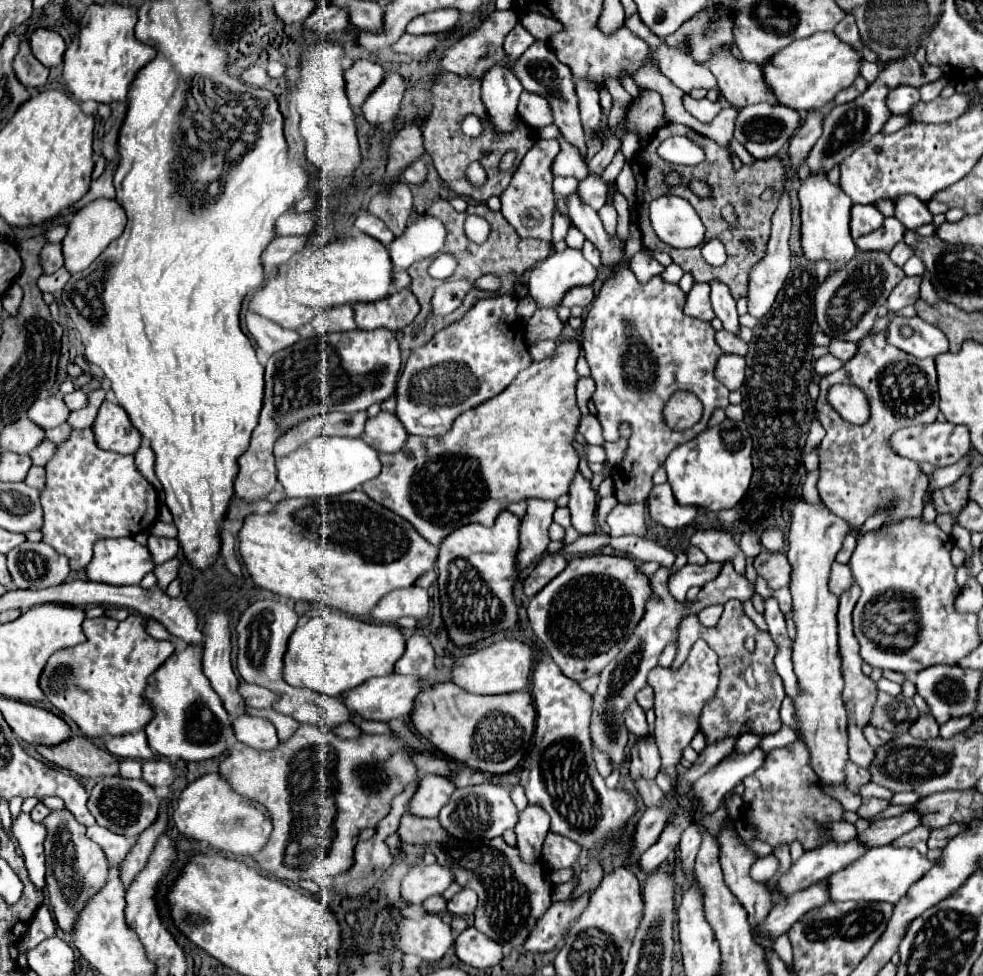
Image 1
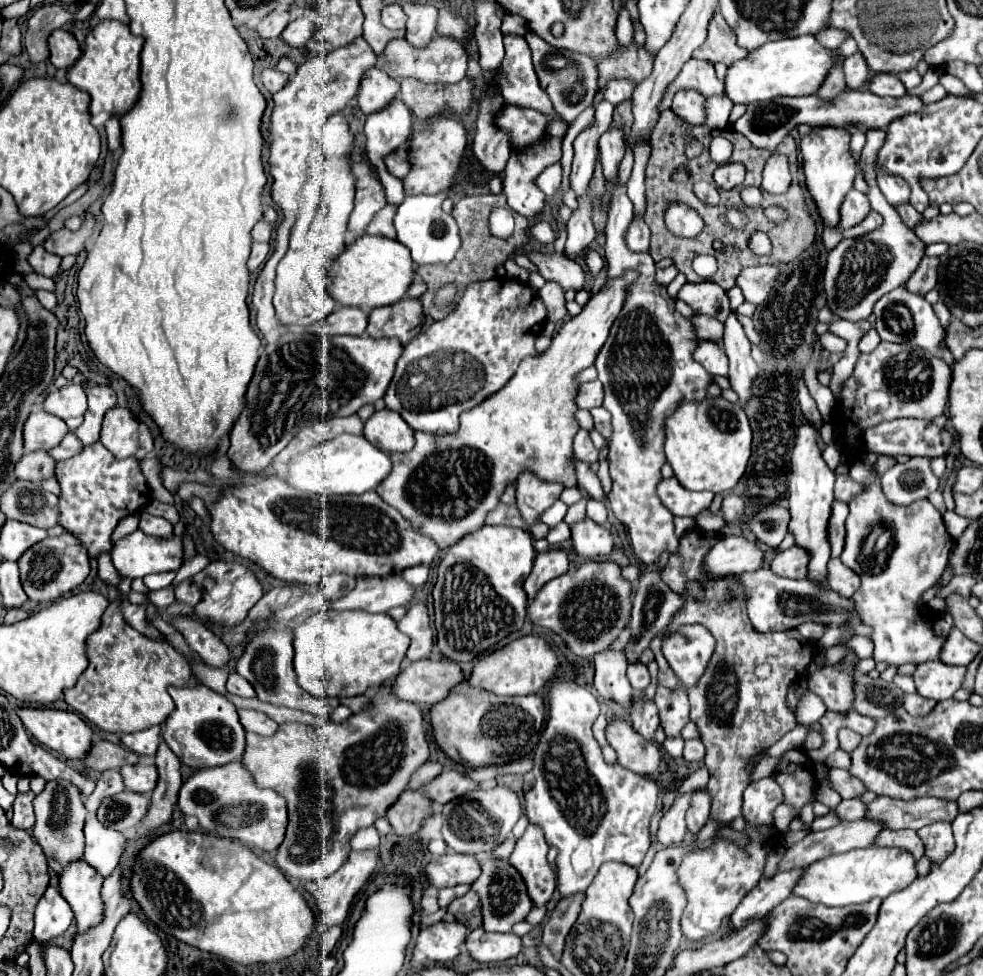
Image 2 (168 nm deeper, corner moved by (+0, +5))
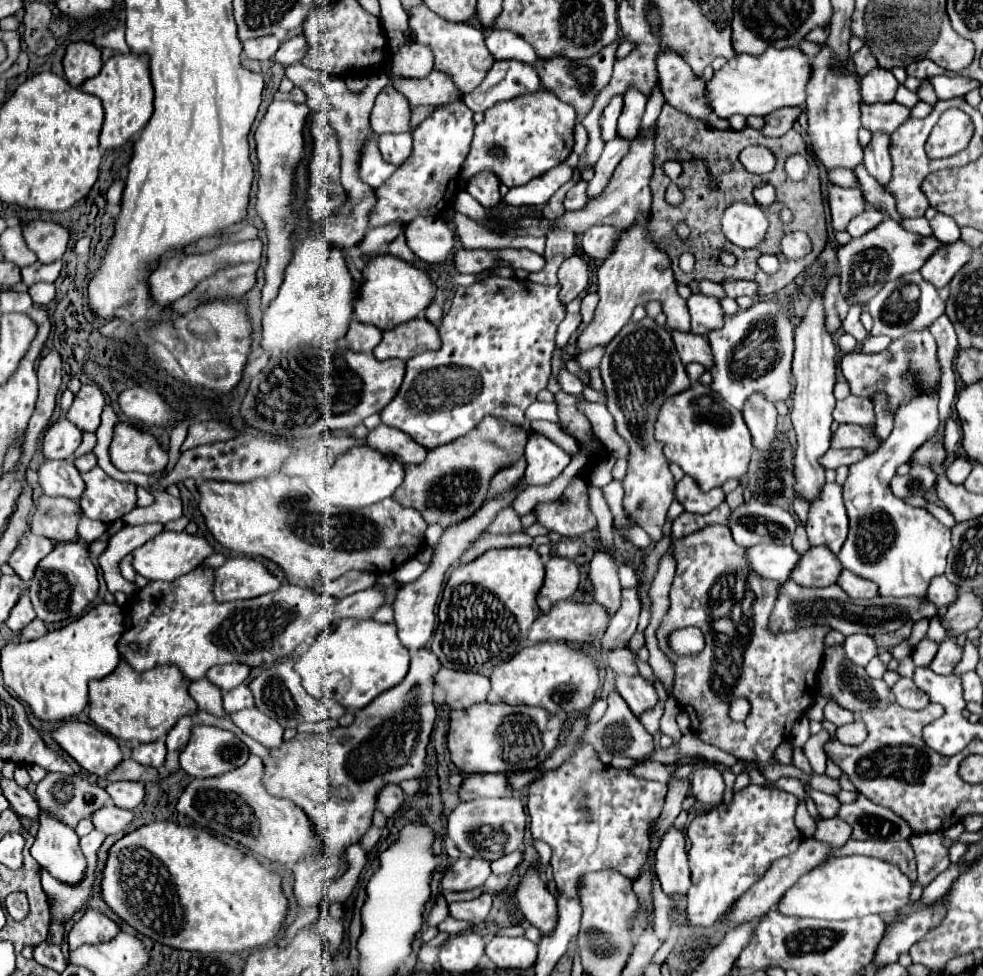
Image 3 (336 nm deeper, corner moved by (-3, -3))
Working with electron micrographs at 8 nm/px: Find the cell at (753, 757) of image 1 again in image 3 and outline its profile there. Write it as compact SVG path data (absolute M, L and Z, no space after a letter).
M671 826L657 850L657 872L665 894L687 894L691 886L687 852L685 852L685 832Z

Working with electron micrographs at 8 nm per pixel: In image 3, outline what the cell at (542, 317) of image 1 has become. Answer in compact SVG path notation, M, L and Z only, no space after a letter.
M571 256L561 264L557 276L559 276L559 286L561 286L559 300L563 306L567 306L587 286L587 264L579 256Z

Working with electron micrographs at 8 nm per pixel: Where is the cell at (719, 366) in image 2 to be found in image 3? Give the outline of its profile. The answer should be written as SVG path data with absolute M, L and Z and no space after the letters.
M671 330L673 342L679 350L679 356L685 364L697 362L701 364L707 372L713 368L713 352L709 346L707 336L695 336L695 334L677 334Z

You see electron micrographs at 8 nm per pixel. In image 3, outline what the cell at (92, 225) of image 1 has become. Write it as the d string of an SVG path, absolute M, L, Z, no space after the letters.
M37 220L23 228L23 238L29 250L33 250L43 264L51 264L65 254L69 232L59 224Z

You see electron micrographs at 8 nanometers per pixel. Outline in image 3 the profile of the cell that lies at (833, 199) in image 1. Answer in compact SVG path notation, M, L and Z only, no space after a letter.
M827 46L817 54L813 60L813 78L809 80L809 98L805 102L809 128L807 136L811 142L811 150L815 158L827 168L851 168L855 170L863 162L863 148L857 142L857 130L861 126L859 122L859 104L861 104L861 92L855 76L849 72L835 74L831 70L833 56Z

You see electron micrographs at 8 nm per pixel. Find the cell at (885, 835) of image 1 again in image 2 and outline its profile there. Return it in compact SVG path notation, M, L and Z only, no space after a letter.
M856 820L856 822L840 822L836 824L834 828L828 828L828 830L820 830L820 832L808 832L800 842L796 842L794 846L790 846L782 860L778 862L778 872L784 872L784 870L794 870L794 868L806 868L810 866L812 862L816 860L822 860L822 858L828 858L828 856L834 856L834 854L844 854L844 852L850 852L852 848L866 848L866 846L872 846L874 844L874 838L880 834L882 830L882 824L880 822L874 822L874 820Z

